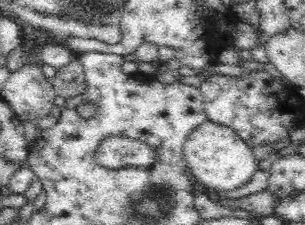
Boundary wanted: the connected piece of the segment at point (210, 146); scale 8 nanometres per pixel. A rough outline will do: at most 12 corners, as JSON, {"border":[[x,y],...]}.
{"border":[[198,124],[183,149],[195,182],[230,192],[259,170],[233,128]]}

